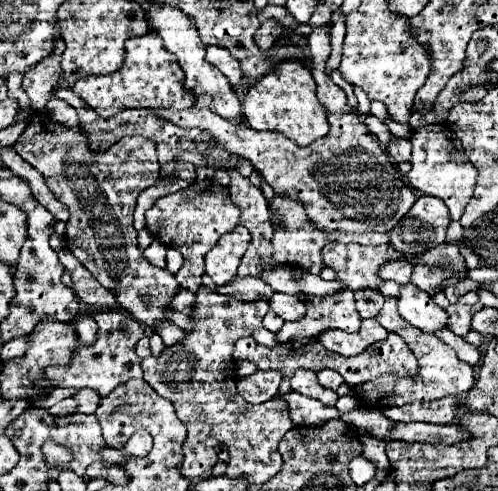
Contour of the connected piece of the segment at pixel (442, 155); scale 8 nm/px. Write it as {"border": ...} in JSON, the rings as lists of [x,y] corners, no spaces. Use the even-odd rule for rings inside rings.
{"border":[[[444,127],[442,131],[428,131],[418,129],[412,137],[412,169],[408,173],[408,183],[412,189],[416,189],[422,195],[438,197],[446,203],[452,221],[458,221],[464,213],[464,207],[468,205],[474,185],[476,185],[478,169],[468,161],[460,139]]]}

